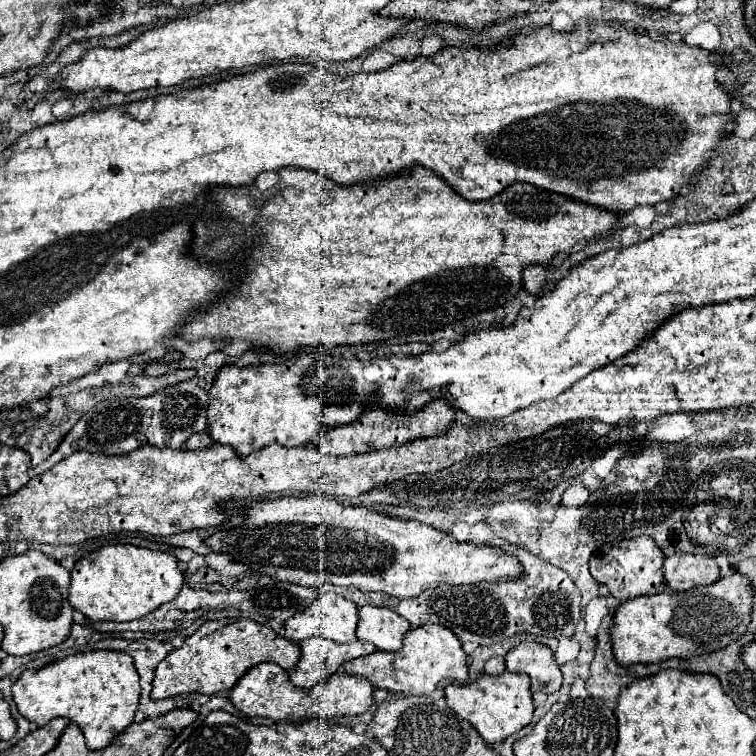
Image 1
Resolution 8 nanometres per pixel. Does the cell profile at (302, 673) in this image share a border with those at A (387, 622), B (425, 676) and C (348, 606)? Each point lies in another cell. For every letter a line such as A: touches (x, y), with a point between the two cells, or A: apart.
A: touches (368, 642)
B: touches (357, 657)
C: touches (328, 639)

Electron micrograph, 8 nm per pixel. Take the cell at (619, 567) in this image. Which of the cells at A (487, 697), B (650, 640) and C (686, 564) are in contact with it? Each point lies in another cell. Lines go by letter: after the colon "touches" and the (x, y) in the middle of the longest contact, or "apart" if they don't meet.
A: apart
B: touches (642, 595)
C: touches (663, 573)

